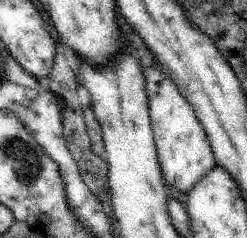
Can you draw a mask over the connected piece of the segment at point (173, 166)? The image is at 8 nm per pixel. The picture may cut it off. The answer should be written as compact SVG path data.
M146 68L144 72L150 96L150 120L154 126L154 140L158 148L158 164L164 178L171 181L170 186L188 194L196 186L196 182L202 180L217 164L208 134L196 120L194 108L168 76L158 72L156 68Z

